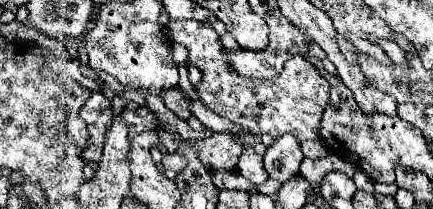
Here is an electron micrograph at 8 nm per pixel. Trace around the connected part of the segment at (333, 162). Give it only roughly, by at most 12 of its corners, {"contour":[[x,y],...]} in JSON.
{"contour":[[334,153],[304,158],[300,173],[312,187],[338,169],[352,178],[357,166]]}

